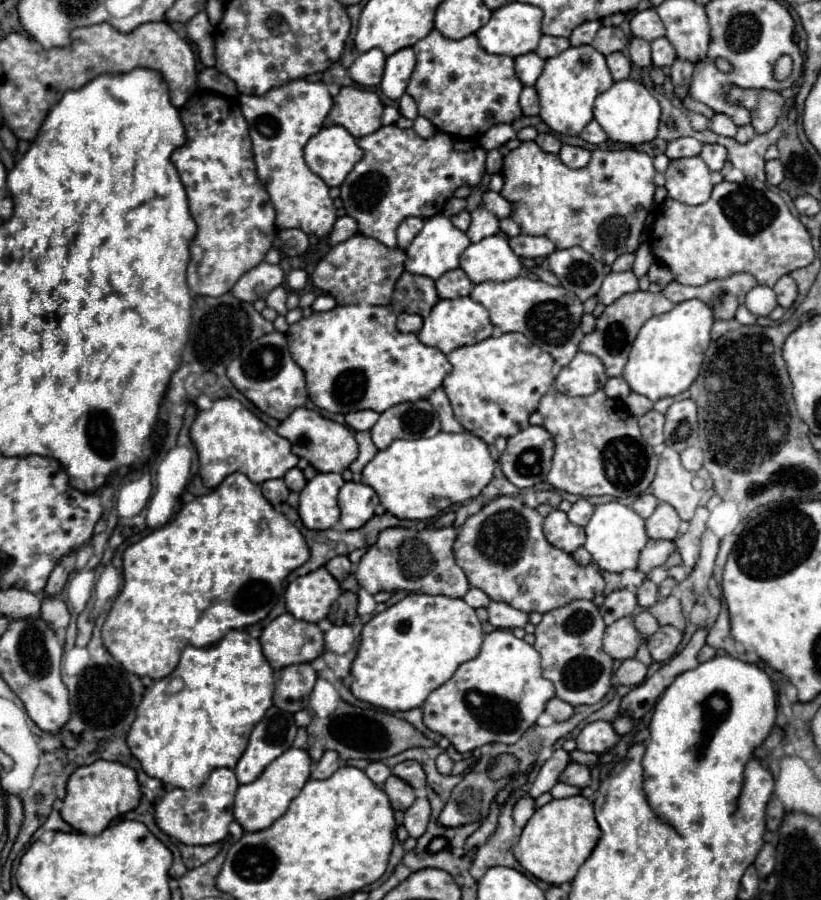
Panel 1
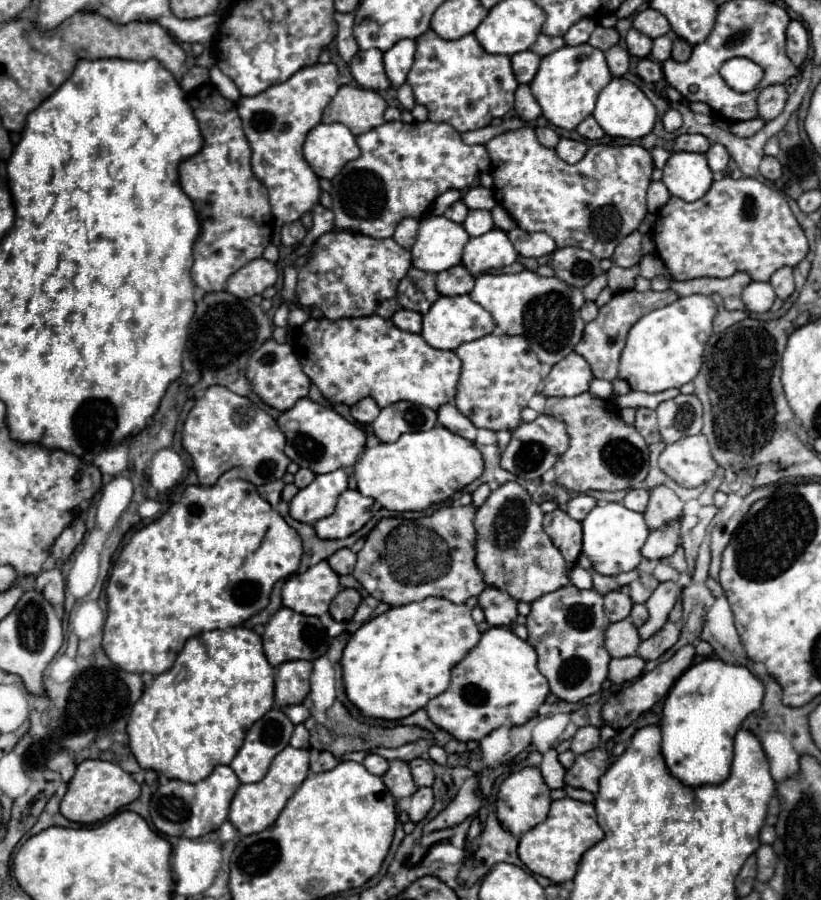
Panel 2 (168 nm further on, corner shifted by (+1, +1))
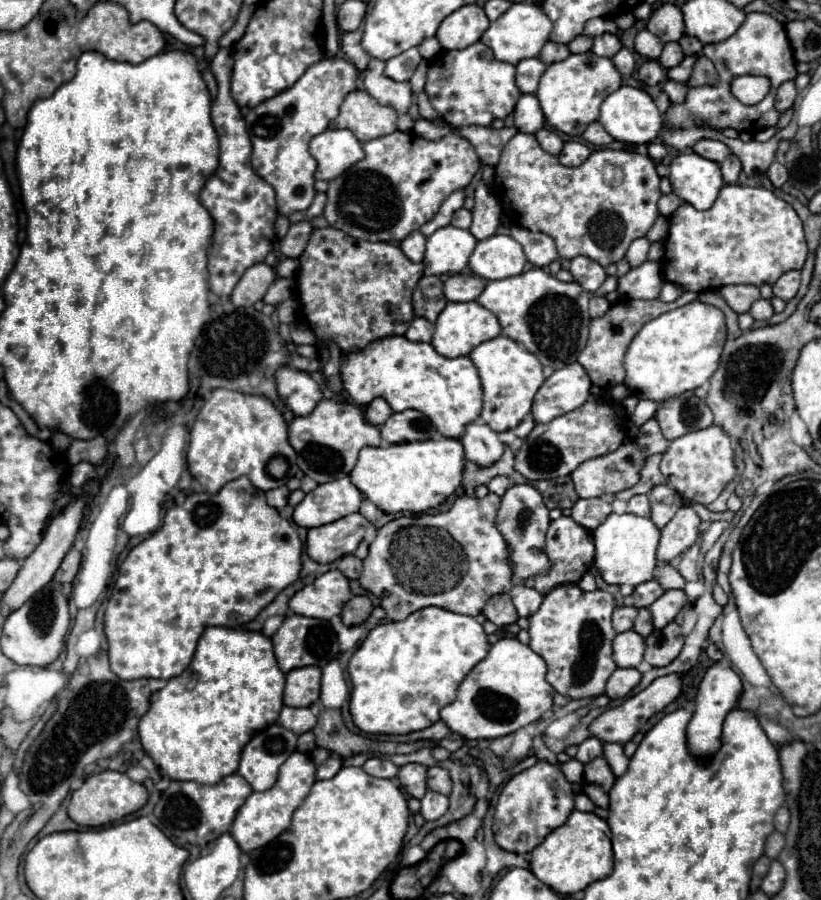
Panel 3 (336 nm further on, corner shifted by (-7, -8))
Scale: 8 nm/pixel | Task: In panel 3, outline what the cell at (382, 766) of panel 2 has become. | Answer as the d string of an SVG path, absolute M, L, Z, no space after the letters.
M368 758L362 768L370 776L376 776L376 778L396 778L396 774L398 774L398 766L394 766L386 758Z

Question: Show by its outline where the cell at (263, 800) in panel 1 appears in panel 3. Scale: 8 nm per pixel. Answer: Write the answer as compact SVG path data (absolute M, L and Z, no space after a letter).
M292 752L290 758L280 766L280 774L278 774L276 784L266 792L252 792L248 796L248 800L244 802L244 806L238 810L230 834L236 840L236 844L240 846L240 850L248 854L248 852L252 852L256 848L266 846L278 834L282 834L290 826L294 810L310 794L310 788L312 788L314 782L316 782L316 766L314 766L314 762L302 752Z

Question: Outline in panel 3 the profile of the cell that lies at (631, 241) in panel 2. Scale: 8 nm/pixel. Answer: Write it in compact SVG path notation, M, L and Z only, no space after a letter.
M638 238L638 240L634 240L634 242L630 244L628 252L626 252L626 258L628 258L630 266L634 266L634 264L642 264L642 260L646 260L648 248L650 248L648 238Z

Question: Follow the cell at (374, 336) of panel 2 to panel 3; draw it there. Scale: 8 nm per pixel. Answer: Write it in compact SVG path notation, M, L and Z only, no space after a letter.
M404 336L382 338L382 340L376 340L374 344L370 344L368 348L364 348L362 352L346 354L346 358L344 358L342 366L340 366L340 372L342 372L344 388L348 390L350 398L356 404L366 406L374 398L384 398L394 412L402 412L402 410L410 410L410 408L420 410L422 414L430 416L430 420L434 422L438 432L442 436L446 436L446 438L460 440L464 436L466 426L470 422L478 420L480 412L482 412L482 386L480 386L478 370L476 370L474 362L468 356L446 358L446 356L440 356L432 348L432 344L410 342Z

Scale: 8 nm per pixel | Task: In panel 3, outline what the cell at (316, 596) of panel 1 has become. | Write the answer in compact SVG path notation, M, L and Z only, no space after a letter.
M332 568L326 574L318 576L312 584L304 586L300 592L296 592L290 600L290 610L300 616L330 620L332 616L338 616L350 600L352 592L348 586L348 578Z

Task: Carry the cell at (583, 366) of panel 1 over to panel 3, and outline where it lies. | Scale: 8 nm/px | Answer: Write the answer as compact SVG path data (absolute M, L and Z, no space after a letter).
M566 364L554 370L552 376L544 380L532 402L532 416L540 424L552 422L556 416L580 408L590 398L590 378L586 370L578 364Z

